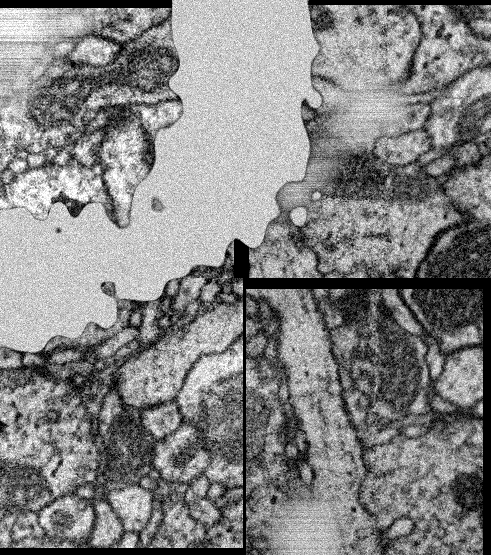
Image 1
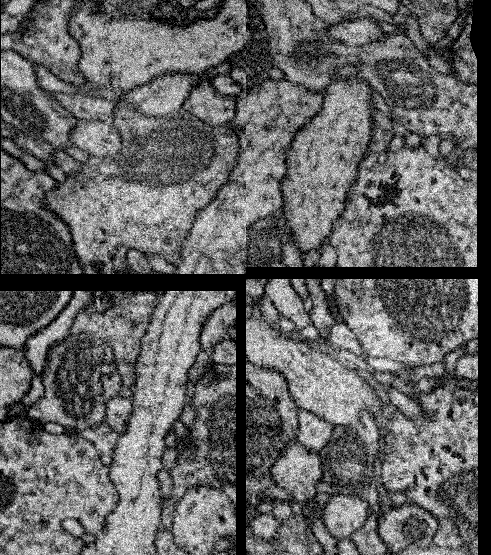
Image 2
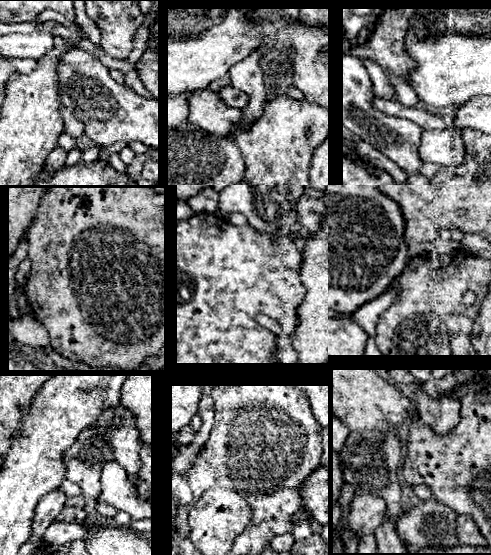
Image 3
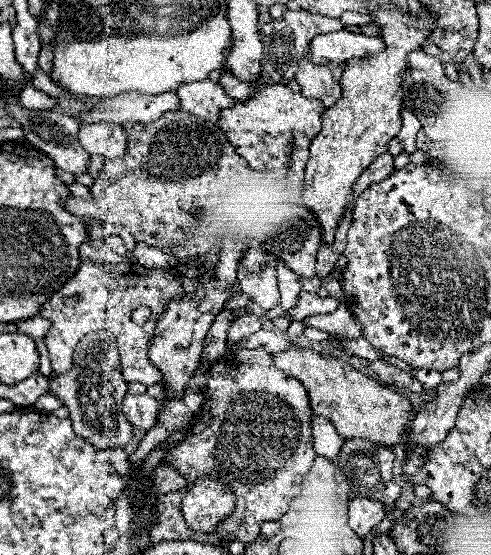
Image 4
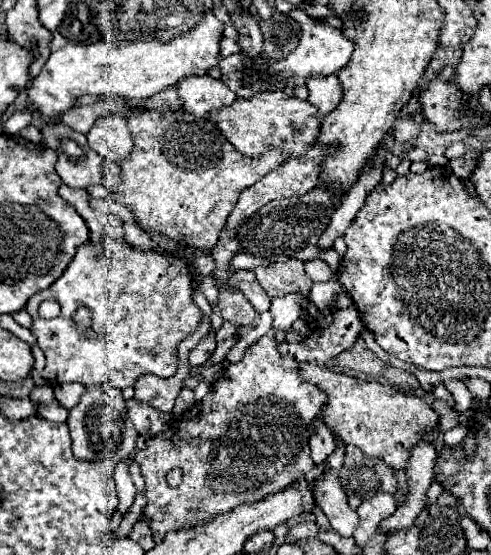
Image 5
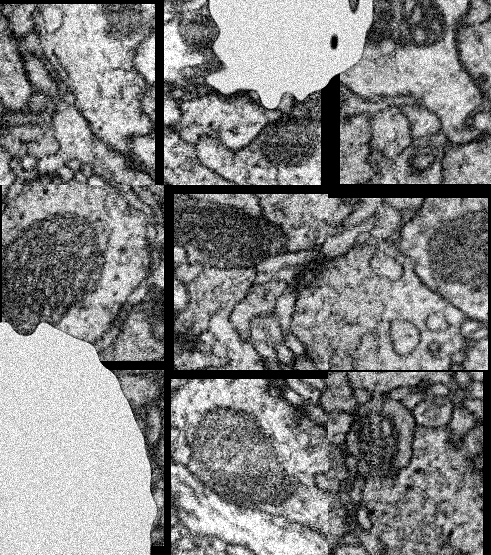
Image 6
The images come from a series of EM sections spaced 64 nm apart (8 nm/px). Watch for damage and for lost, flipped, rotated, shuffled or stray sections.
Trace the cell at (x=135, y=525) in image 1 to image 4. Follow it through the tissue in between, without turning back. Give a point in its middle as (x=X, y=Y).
(x=364, y=515)

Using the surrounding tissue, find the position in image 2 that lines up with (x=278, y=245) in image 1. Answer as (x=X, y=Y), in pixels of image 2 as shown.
(x=215, y=237)

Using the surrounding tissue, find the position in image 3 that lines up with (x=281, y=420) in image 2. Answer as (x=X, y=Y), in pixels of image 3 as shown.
(x=302, y=434)

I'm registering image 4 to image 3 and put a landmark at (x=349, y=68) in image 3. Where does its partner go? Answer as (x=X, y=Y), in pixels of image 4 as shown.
(x=6, y=60)

